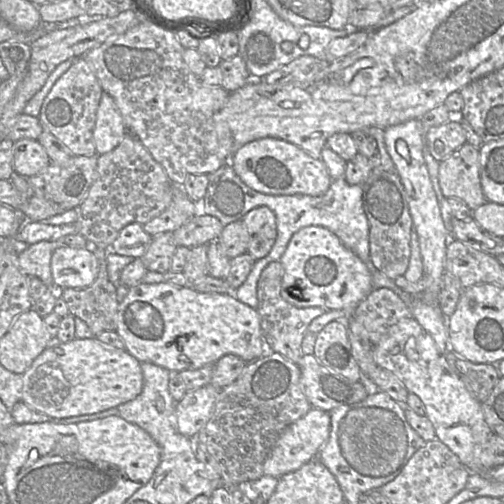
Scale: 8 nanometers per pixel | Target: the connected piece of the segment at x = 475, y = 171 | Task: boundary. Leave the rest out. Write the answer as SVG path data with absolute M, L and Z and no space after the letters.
M465 143L439 165L443 195L460 198L472 211L487 201L481 187L479 155L479 148Z

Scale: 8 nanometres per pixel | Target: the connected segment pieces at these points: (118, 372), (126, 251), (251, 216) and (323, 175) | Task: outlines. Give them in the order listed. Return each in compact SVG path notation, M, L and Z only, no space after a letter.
M75 338L70 342L52 341L22 374L22 402L39 413L53 418L94 414L117 408L135 399L143 389L141 362L126 349L119 349L94 338Z
M131 223L120 231L108 253L140 258L146 253L152 239L153 236L144 230L142 224Z
M258 206L241 219L248 233L248 253L261 259L271 251L277 237L277 220L274 212L266 206Z
M266 137L243 145L229 163L247 186L264 194L321 196L333 181L321 158L313 158L300 147L276 138Z

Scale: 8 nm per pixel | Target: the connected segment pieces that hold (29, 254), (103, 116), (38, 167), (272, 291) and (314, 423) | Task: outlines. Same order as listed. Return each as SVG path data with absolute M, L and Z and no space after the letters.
M40 241L30 244L18 255L20 270L29 277L40 278L55 293L61 292L53 281L51 272L51 258L56 248L64 246L57 241Z
M103 92L93 131L96 155L112 151L123 140L127 131L113 98Z
M20 139L13 144L14 172L26 178L45 171L51 161L43 146L35 139Z
M280 261L270 262L262 271L257 283L257 311L260 316L261 329L270 349L287 359L299 364L304 355L302 341L308 332L310 323L326 313L323 307L300 308L288 303L281 295L283 267Z
M311 408L303 417L290 424L277 439L272 451L264 462L264 474L280 478L299 469L305 463L318 458L330 435L331 417L329 412Z

